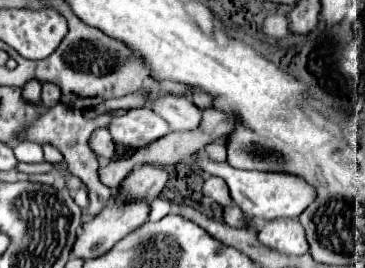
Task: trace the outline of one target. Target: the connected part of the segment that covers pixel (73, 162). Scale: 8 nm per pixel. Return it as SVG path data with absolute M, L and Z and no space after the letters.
M56 104L54 108L44 110L42 116L38 116L30 126L26 126L26 130L24 130L24 134L22 134L22 138L30 140L30 142L50 144L50 146L54 146L56 150L62 152L64 162L66 162L66 166L68 166L68 172L74 174L74 176L78 176L78 178L84 182L84 186L88 188L88 200L90 200L90 204L88 204L88 214L90 214L90 216L98 214L98 212L102 210L102 206L108 202L108 198L112 196L110 188L100 182L100 178L98 178L98 168L100 168L98 158L96 158L96 156L92 154L92 150L88 148L88 136L90 136L96 128L106 126L108 122L110 122L108 116L96 116L96 118L88 120L88 118L82 116L82 112L80 112L78 108L72 108L72 106L66 106L66 104Z

